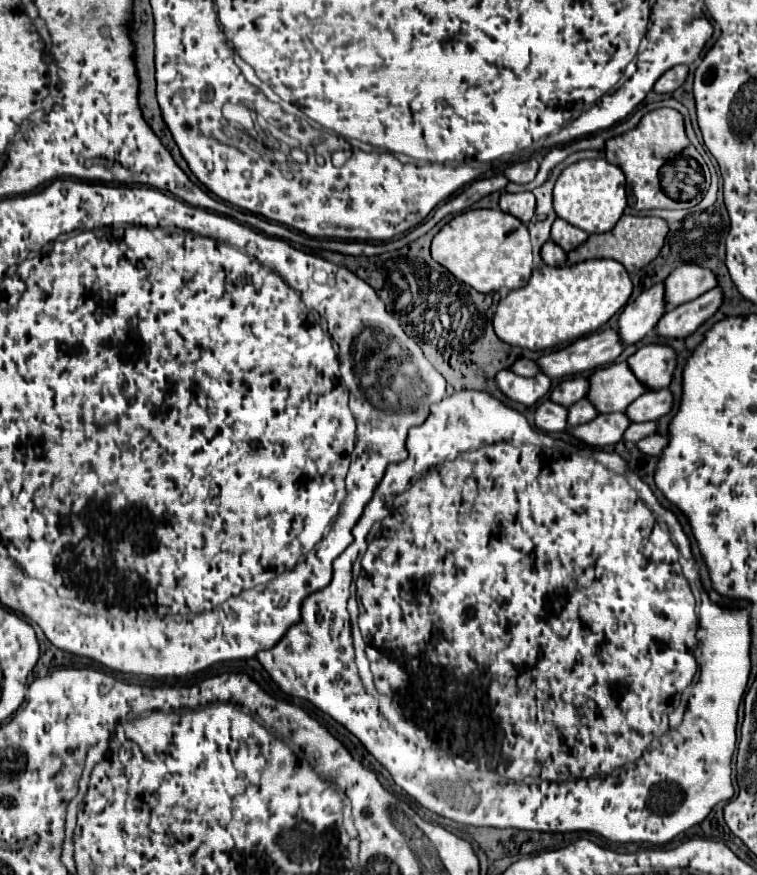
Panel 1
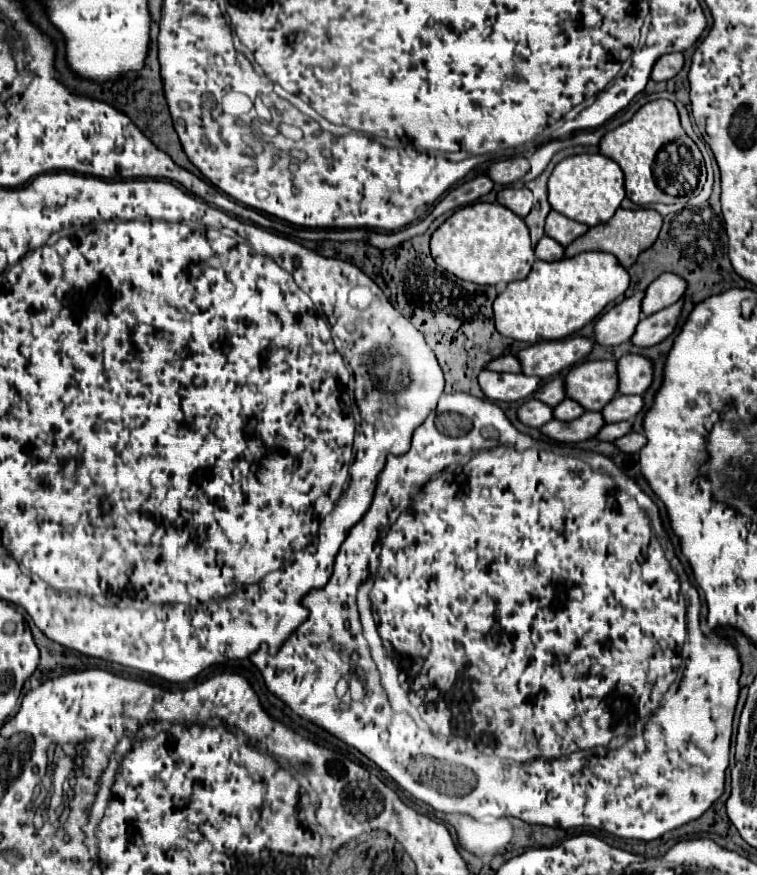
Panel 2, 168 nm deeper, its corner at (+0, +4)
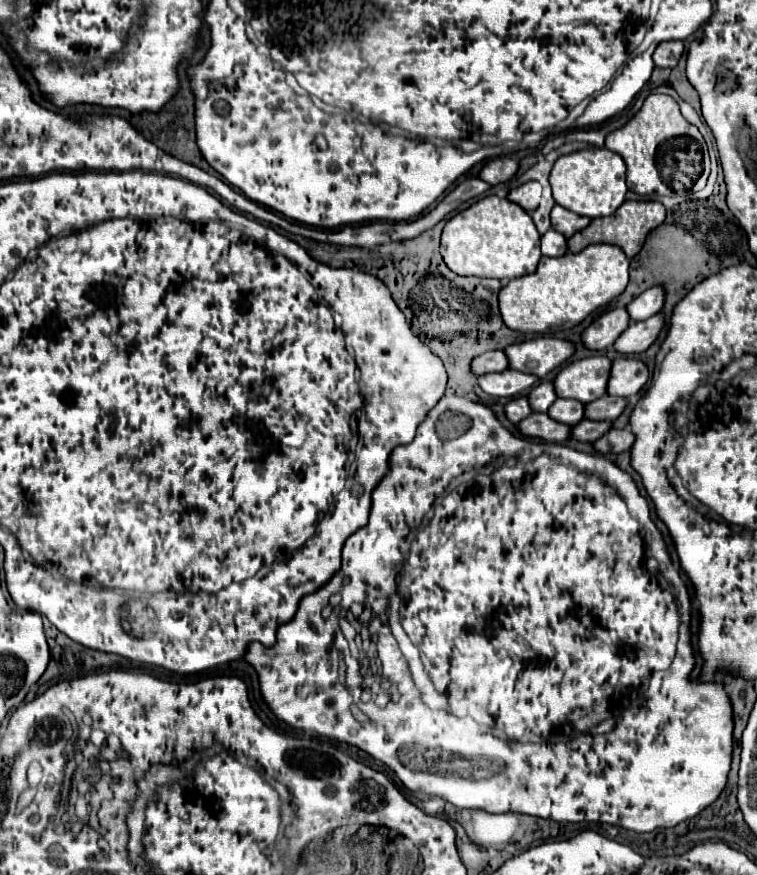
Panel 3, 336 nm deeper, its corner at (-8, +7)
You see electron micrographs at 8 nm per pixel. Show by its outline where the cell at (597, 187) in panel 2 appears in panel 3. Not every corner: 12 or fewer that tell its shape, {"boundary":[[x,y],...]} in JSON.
{"boundary":[[607,148],[561,156],[559,206],[587,218],[625,202],[625,162]]}

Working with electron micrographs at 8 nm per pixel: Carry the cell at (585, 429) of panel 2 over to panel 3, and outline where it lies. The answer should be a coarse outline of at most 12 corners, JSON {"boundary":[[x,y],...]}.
{"boundary":[[547,414],[527,416],[517,424],[527,438],[565,442],[569,426]]}

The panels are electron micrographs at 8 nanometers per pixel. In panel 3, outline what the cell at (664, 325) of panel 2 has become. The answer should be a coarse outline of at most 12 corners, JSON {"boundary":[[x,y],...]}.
{"boundary":[[663,314],[633,322],[613,348],[621,354],[645,352],[663,328]]}

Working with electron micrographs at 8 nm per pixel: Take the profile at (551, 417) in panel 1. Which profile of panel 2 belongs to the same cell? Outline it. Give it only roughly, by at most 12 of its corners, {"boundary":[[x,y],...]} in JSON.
{"boundary":[[531,397],[517,411],[521,423],[543,427],[553,407]]}

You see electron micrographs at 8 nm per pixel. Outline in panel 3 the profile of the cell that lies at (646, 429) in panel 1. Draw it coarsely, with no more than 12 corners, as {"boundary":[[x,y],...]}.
{"boundary":[[579,420],[569,438],[595,442],[611,422]]}

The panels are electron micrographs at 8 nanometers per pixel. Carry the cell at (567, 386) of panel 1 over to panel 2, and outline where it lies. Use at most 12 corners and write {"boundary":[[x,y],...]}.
{"boundary":[[563,377],[541,385],[535,397],[551,407],[565,399]]}

